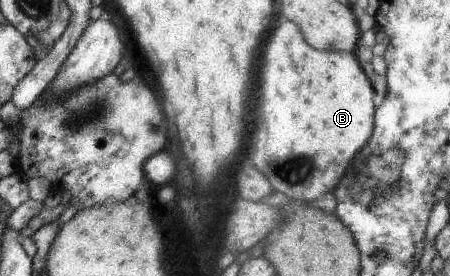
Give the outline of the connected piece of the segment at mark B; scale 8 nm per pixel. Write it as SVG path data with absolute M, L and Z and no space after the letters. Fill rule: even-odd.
M280 18L278 26L274 28L274 44L272 32L264 44L258 80L256 122L248 152L250 164L254 164L256 170L264 175L273 191L282 192L293 201L313 201L320 194L332 192L354 154L368 142L372 134L374 90L353 51L312 48L300 36L296 24Z

